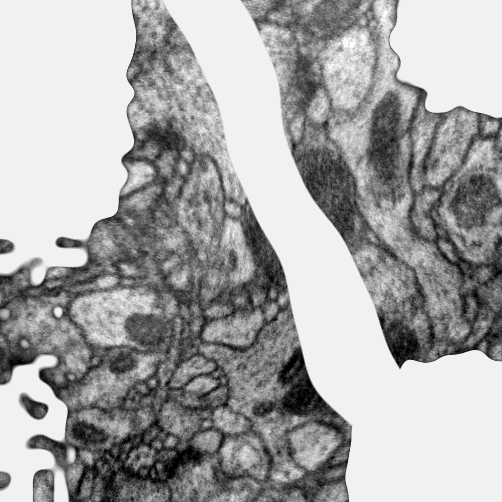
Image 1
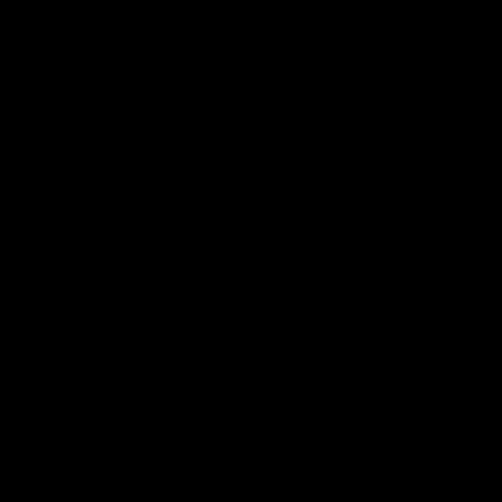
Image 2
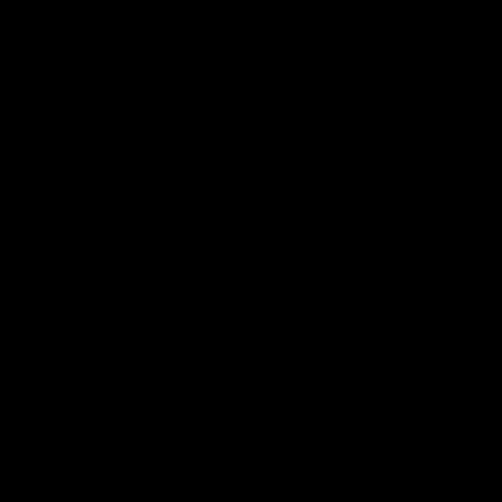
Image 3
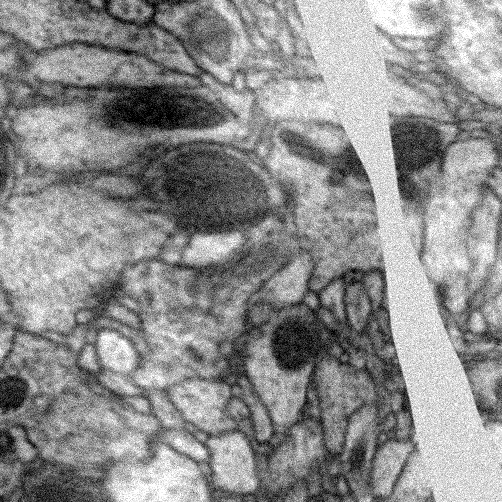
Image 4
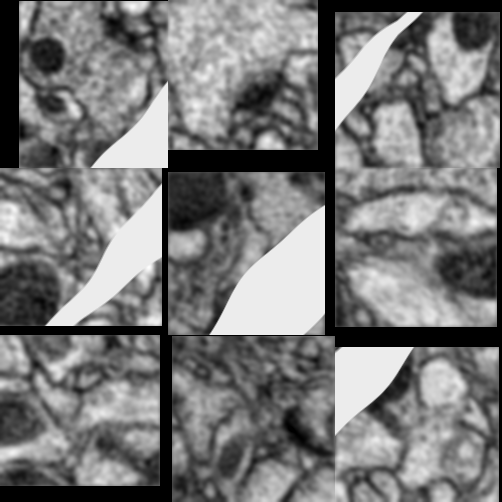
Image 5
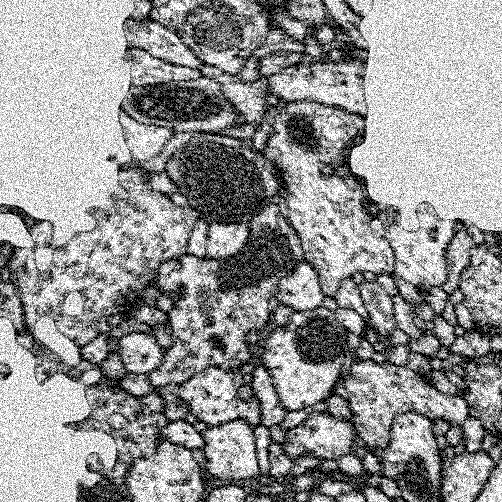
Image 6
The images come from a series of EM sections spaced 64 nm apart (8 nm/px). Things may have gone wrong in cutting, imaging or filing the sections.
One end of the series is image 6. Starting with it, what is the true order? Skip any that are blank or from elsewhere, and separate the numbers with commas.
6, 4, 5, 1

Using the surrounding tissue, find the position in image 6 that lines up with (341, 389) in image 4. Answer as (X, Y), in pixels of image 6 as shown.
(379, 387)

